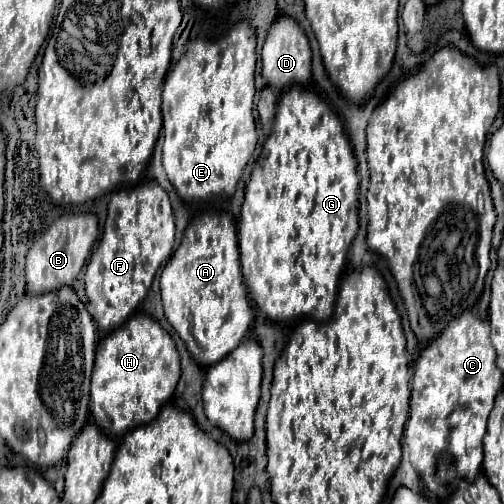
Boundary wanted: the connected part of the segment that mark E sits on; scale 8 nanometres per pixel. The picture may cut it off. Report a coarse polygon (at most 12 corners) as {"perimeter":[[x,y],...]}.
{"perimeter":[[256,34],[196,38],[164,80],[186,204],[234,196],[256,148]]}

